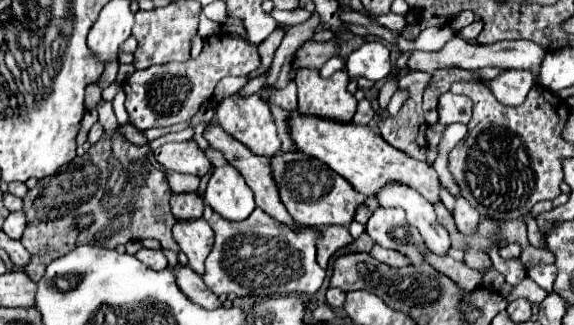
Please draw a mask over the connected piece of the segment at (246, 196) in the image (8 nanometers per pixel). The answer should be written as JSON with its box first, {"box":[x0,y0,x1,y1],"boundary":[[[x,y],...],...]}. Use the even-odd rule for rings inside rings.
{"box":[204,165,256,221],"boundary":[[[232,165],[216,167],[204,195],[206,203],[228,221],[244,221],[256,209],[252,189]]]}

